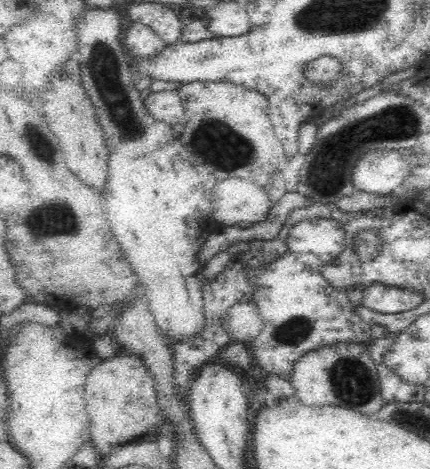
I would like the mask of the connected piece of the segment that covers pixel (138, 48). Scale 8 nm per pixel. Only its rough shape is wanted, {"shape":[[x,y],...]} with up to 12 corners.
{"shape":[[126,22],[121,43],[129,57],[158,55],[167,46],[153,29]]}

